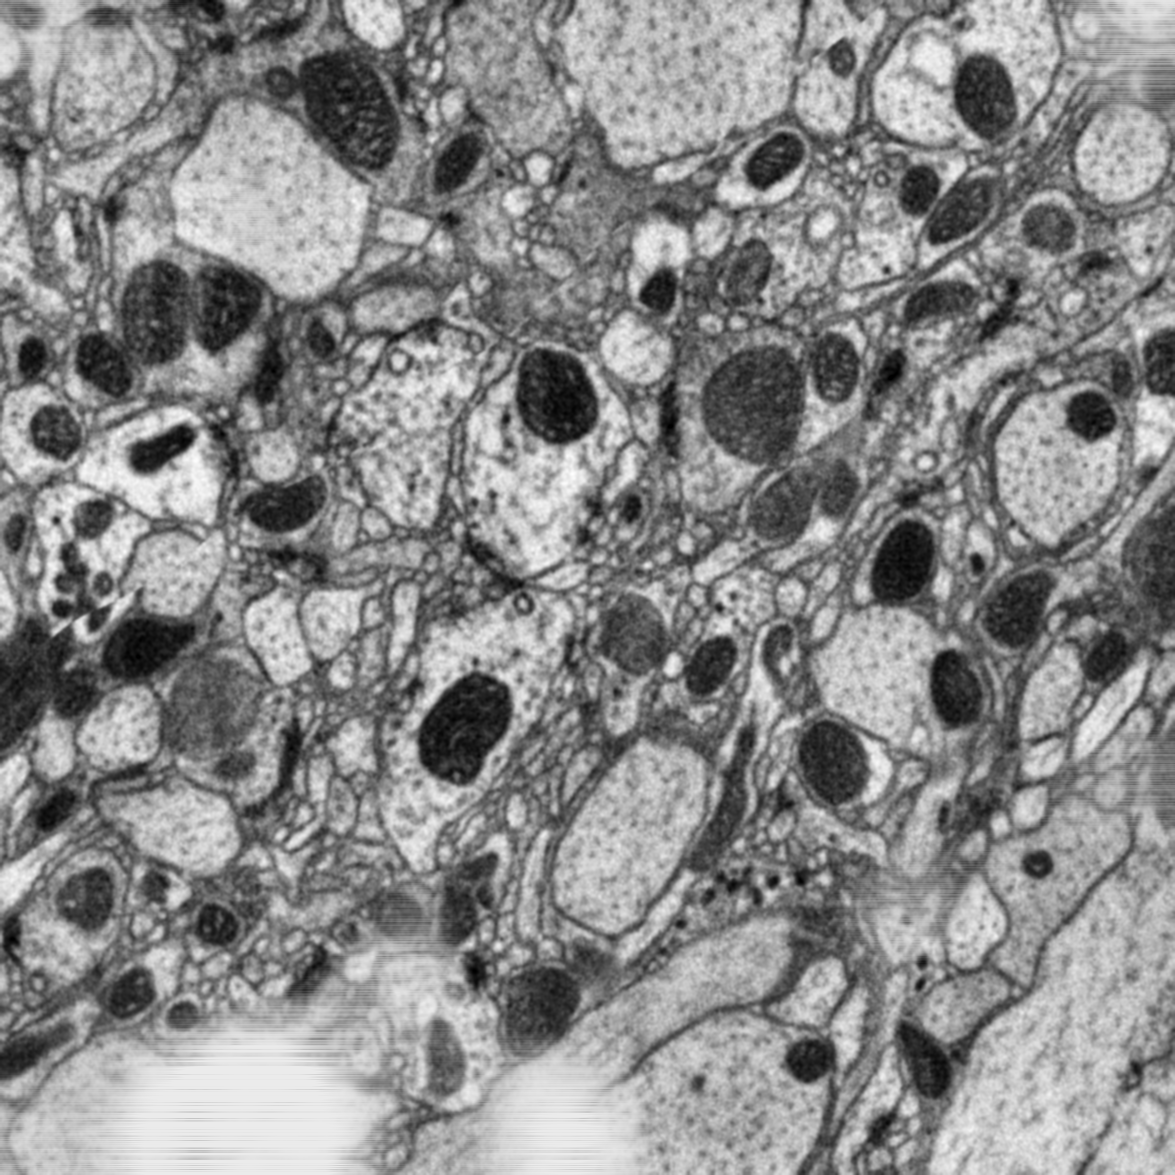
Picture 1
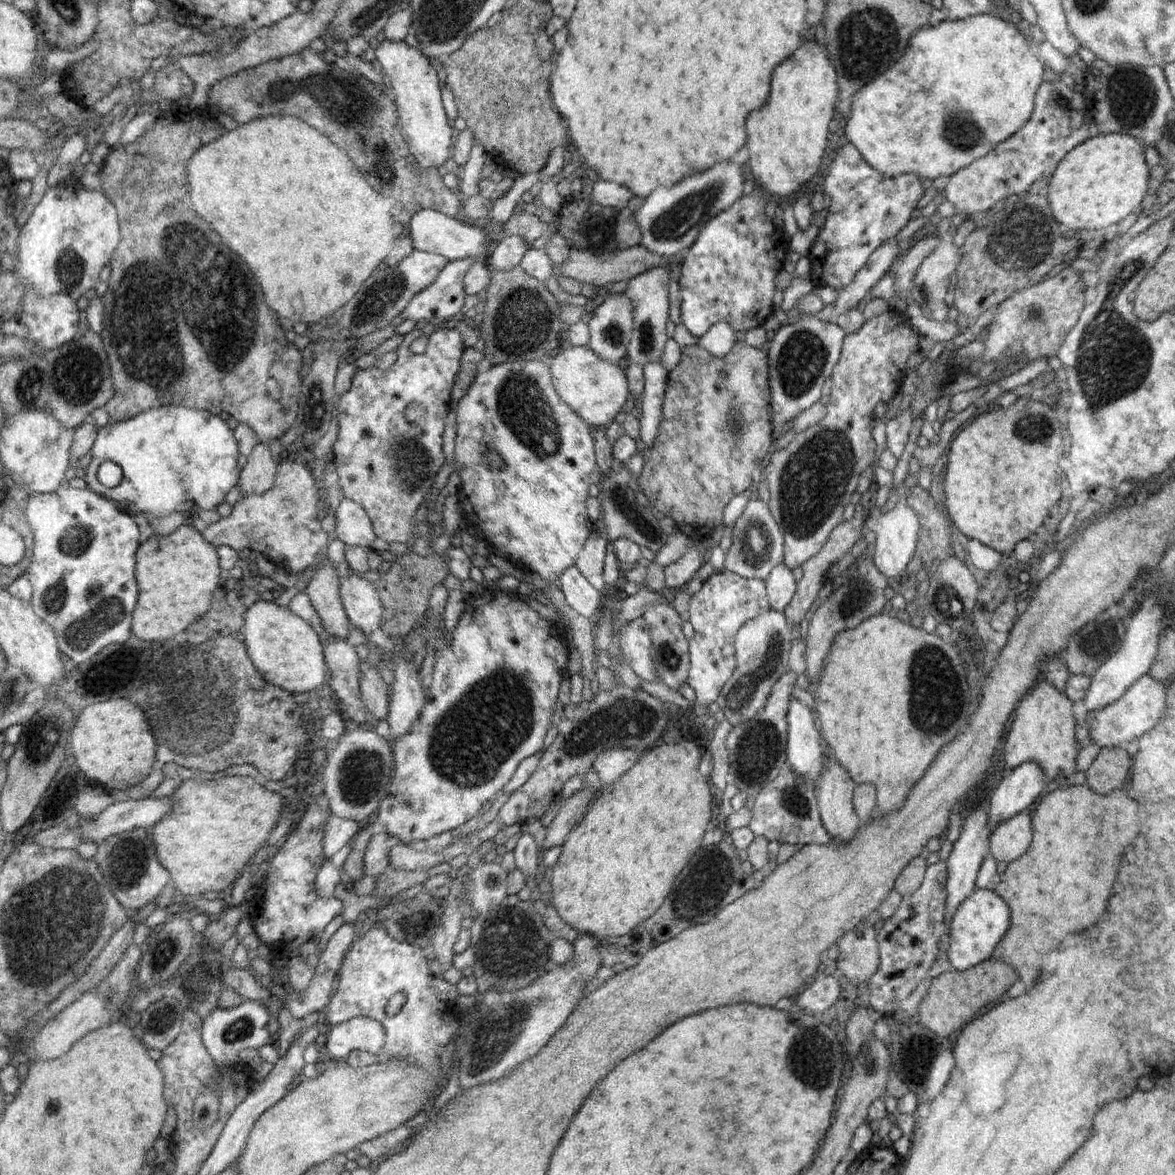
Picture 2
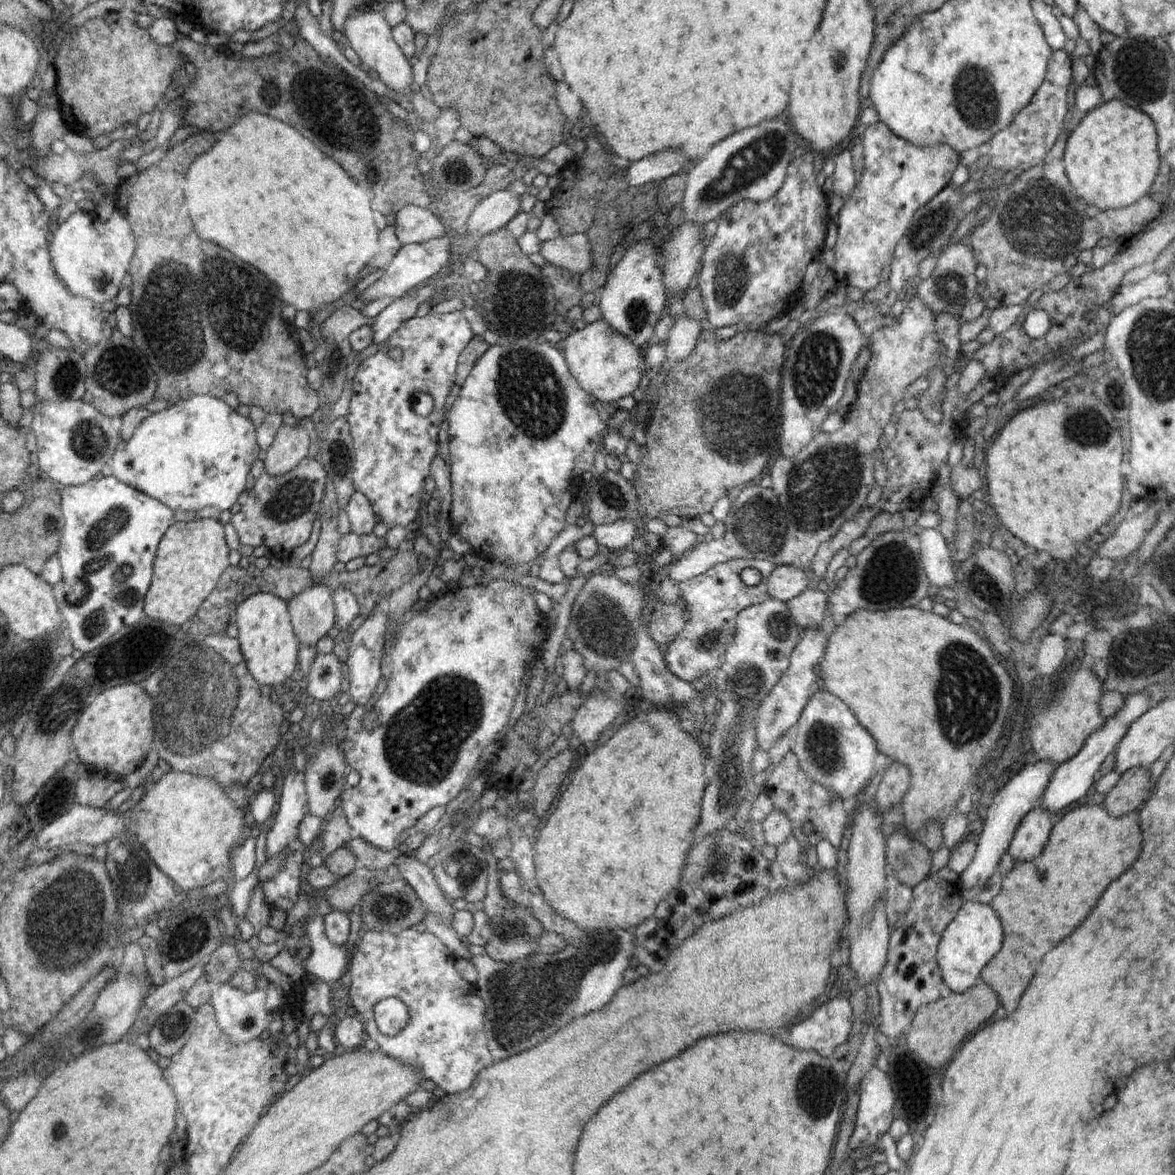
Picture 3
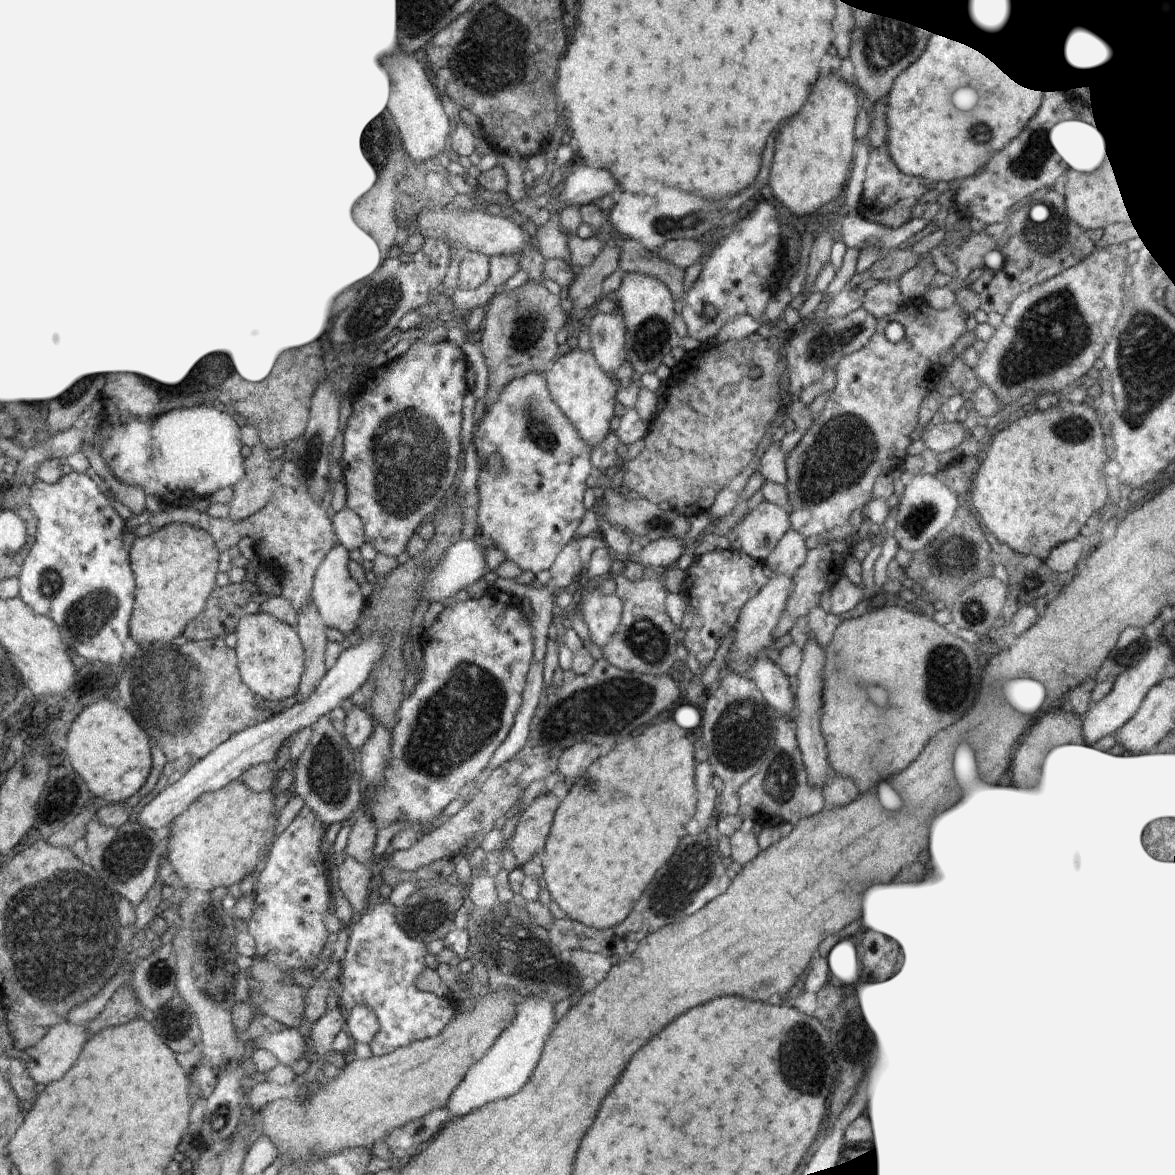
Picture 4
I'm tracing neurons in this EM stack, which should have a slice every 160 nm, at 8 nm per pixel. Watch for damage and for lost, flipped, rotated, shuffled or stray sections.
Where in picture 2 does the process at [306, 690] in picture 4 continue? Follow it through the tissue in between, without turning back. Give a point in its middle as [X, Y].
[324, 592]

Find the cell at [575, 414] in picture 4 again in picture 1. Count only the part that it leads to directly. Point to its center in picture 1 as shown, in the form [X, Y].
[638, 350]

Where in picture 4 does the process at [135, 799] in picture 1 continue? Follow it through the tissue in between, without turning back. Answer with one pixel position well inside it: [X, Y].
[217, 842]

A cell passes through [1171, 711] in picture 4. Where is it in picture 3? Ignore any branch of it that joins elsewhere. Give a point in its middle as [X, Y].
[1146, 738]

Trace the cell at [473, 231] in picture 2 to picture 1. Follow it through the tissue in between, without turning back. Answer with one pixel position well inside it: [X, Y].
[399, 227]

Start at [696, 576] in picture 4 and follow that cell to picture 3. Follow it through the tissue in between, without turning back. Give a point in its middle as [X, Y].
[715, 598]

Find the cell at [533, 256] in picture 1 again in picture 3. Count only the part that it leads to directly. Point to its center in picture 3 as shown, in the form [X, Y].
[571, 252]

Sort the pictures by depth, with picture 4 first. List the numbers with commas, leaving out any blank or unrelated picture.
4, 2, 3, 1

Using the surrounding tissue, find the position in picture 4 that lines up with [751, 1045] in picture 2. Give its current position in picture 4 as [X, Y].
[747, 1047]

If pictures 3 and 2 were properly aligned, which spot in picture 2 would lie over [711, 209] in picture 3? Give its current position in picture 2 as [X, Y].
[688, 227]

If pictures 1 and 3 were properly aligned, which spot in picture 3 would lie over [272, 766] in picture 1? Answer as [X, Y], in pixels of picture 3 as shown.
[255, 763]

